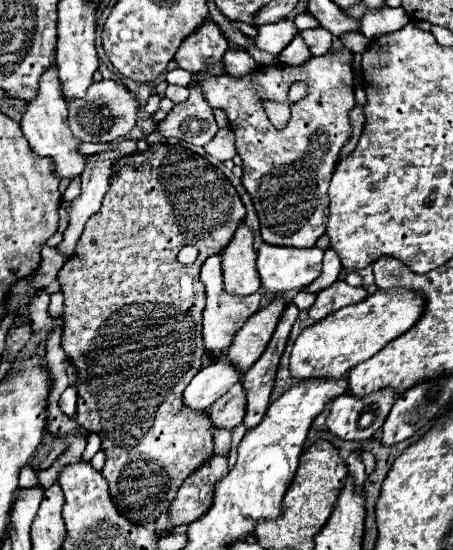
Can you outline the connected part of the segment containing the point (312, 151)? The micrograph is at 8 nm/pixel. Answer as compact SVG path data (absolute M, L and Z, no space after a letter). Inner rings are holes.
M343 48L339 52L327 52L323 56L311 58L301 66L261 66L255 74L235 80L231 76L203 76L199 80L203 84L205 100L211 108L223 108L229 116L229 126L237 138L237 154L243 158L243 186L251 194L257 216L261 220L261 236L267 244L273 246L289 246L289 248L313 248L315 242L325 234L329 198L327 188L339 158L343 144L351 136L349 110L355 106L353 98L353 70L351 70L353 54ZM297 80L309 84L309 94L291 104L291 118L283 130L277 130L261 108L259 98L287 102L289 86Z

